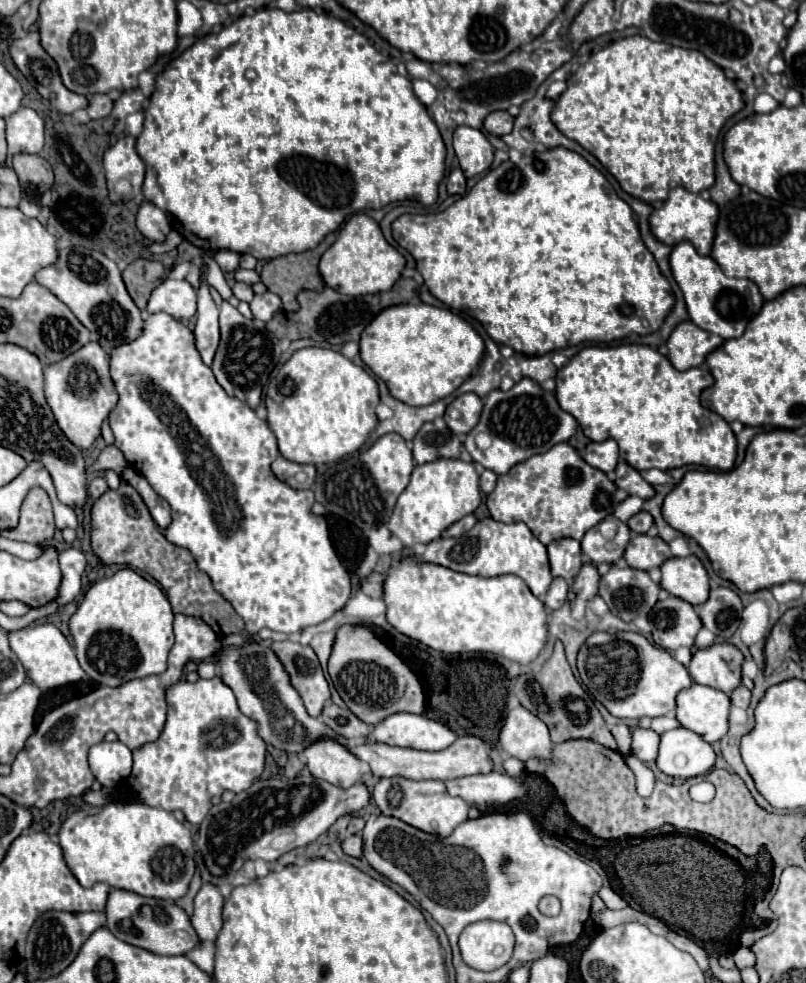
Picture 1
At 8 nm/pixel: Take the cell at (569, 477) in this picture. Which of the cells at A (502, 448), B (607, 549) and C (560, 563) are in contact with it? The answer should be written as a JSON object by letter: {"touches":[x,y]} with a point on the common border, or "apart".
{"A":{"touches":[532,456]},"B":{"touches":[588,530]},"C":{"touches":[564,537]}}

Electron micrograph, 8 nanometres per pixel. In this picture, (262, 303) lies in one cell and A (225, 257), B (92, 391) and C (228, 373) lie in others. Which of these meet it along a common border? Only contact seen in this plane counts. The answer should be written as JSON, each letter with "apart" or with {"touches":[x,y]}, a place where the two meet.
{"A":"apart","B":"apart","C":{"touches":[258,320]}}

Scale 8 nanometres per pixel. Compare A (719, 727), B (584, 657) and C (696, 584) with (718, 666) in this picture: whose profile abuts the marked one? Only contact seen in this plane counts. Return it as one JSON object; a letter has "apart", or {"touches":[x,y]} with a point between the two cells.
{"A":{"touches":[711,686]},"B":{"touches":[690,676]},"C":"apart"}

